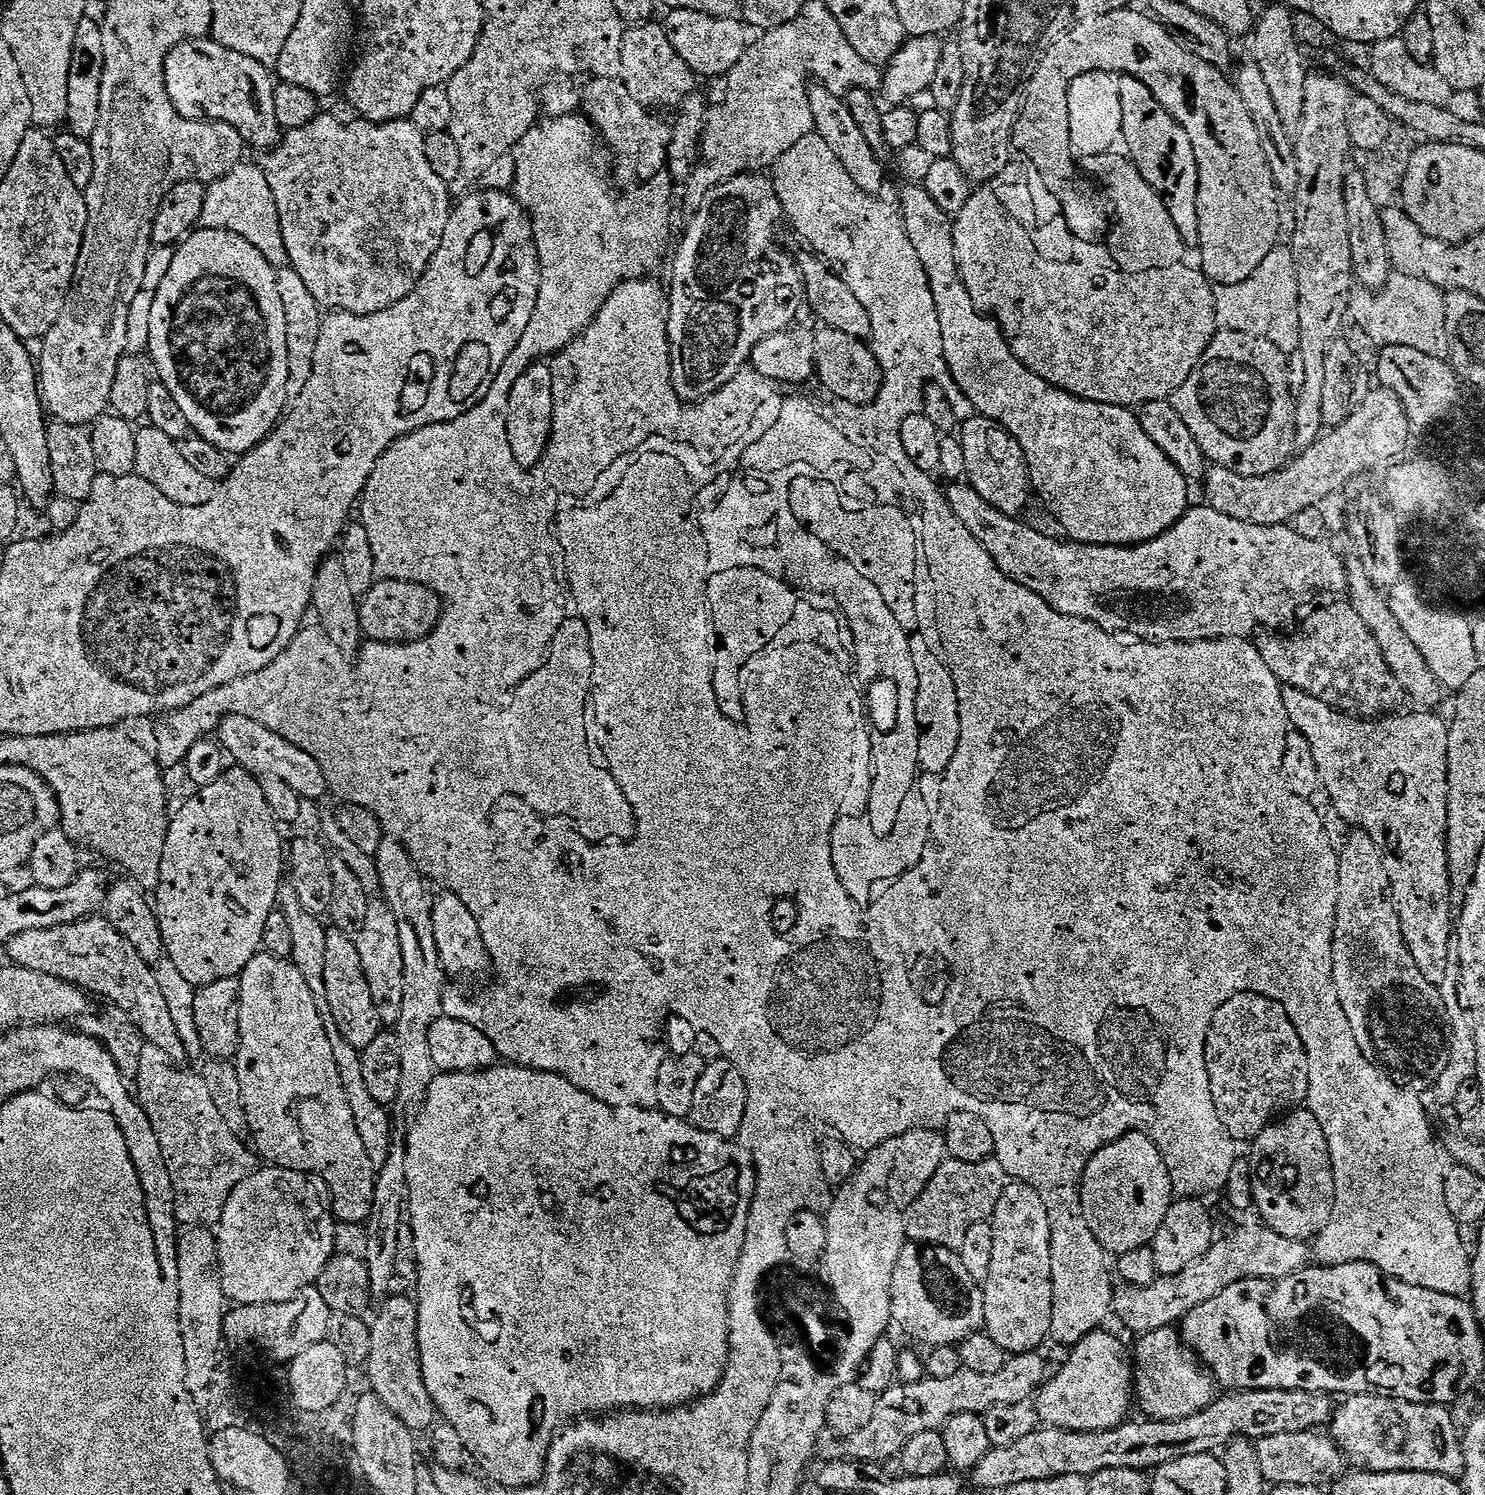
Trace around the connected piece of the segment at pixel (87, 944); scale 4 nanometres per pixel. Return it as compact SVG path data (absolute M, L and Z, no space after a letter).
M107 919L76 920L73 924L61 922L54 928L30 930L9 940L6 951L13 965L34 970L38 974L50 974L50 978L64 980L83 988L93 997L101 996L109 1005L116 1005L126 1011L136 1022L145 1041L169 1056L169 1061L184 1060L190 1055L170 1016L161 977L155 976L153 965L147 964L126 942L122 934Z

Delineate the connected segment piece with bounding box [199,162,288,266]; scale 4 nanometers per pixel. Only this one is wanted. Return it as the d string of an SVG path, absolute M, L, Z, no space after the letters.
M247 162L236 165L227 175L207 189L208 197L204 200L204 209L200 212L200 224L206 228L226 228L238 234L264 253L269 262L277 266L288 264L288 251L282 238L280 214L276 198L270 188L268 175L263 167Z

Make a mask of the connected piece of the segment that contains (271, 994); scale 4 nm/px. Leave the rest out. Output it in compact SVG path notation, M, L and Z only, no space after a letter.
M261 950L238 977L241 989L252 988L249 996L247 993L246 1011L242 1016L240 1050L234 1057L244 1113L254 1132L256 1128L256 1148L268 1159L265 1161L269 1165L320 1176L332 1189L337 1221L341 1225L363 1225L373 1215L376 1206L378 1169L370 1162L370 1154L356 1125L357 1109L352 1108L344 1076L340 1073L342 1063L335 1054L337 1041L334 1039L329 1017L325 1009L324 1012L320 1009L304 976L307 975L291 959L273 956L272 953Z

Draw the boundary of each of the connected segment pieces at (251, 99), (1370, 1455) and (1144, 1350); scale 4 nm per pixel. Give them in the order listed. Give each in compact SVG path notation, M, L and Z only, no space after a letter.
M208 38L208 46L210 64L204 76L198 74L198 90L184 90L186 94L192 94L190 98L174 98L172 101L178 102L176 109L187 120L215 122L220 126L238 129L240 135L250 141L251 147L253 144L263 150L275 149L282 139L282 129L280 116L276 113L277 81L269 65L254 62L254 58L246 58L246 54L238 54L211 38Z
M1379 1394L1349 1396L1343 1403L1330 1421L1330 1435L1351 1463L1356 1463L1353 1465L1369 1472L1429 1472L1459 1477L1463 1470L1462 1433L1454 1430L1454 1415L1445 1405L1406 1402Z
M1175 1327L1143 1333L1134 1348L1134 1396L1145 1417L1153 1420L1185 1420L1212 1406L1217 1399L1217 1381L1203 1360L1184 1343L1184 1337Z

